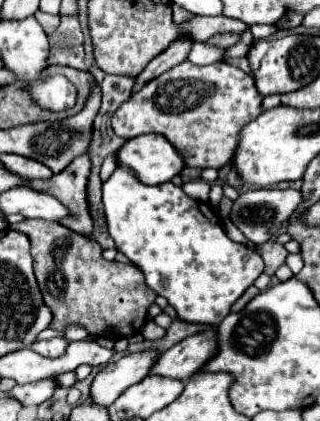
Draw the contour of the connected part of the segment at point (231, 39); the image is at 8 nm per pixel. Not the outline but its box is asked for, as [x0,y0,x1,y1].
[206,33,239,46]

